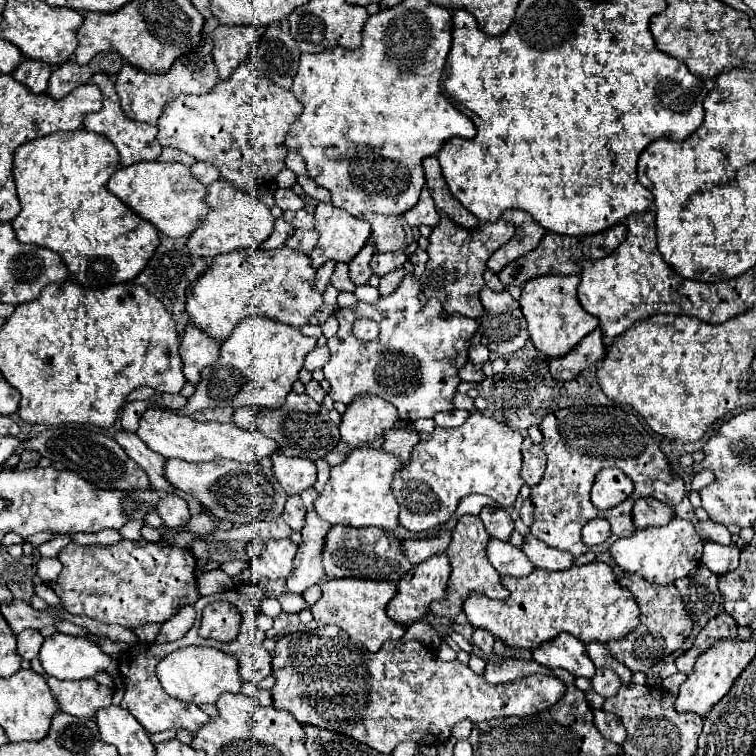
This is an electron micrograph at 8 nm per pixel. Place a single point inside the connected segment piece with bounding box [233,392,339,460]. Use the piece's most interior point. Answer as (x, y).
(301, 427)

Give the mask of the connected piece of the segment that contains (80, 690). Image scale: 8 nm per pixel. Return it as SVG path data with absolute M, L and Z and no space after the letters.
M47 678L49 688L53 690L59 706L63 712L71 716L95 718L99 708L111 706L113 690L107 686L97 684L95 680L57 680Z

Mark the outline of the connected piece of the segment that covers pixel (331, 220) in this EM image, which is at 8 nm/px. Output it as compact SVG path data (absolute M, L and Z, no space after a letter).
M317 204L315 228L321 238L311 252L311 266L319 268L327 260L349 262L367 244L371 236L371 224L355 218L333 204Z

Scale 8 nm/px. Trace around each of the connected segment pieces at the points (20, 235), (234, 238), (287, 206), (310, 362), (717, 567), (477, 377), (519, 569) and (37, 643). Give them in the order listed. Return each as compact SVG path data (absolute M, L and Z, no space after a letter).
M87 130L55 132L25 142L13 156L13 178L21 202L21 212L11 222L17 240L61 254L83 288L131 282L159 246L157 228L135 216L107 190L107 180L117 168L119 156L113 142Z
M213 182L209 186L207 204L211 206L209 214L203 216L201 226L195 228L195 232L187 238L189 254L195 258L215 258L225 252L241 250L241 248L255 248L263 244L269 234L273 232L275 218L269 214L267 206L253 200L249 194L235 190L235 186L229 186L229 182Z
M287 188L287 190L277 190L275 192L275 204L281 208L281 210L299 210L299 208L303 208L305 204L303 204L303 200L291 190L291 188Z
M317 346L315 350L311 350L305 358L305 368L309 372L317 370L317 368L323 368L325 364L329 362L329 348L327 346Z
M705 542L703 558L701 562L713 572L713 574L725 574L729 570L735 570L739 566L739 548L735 544L731 546L719 546L717 542Z
M467 362L467 364L459 370L459 378L461 381L477 383L482 381L484 377L484 373L481 370L477 371L471 362Z
M495 538L489 540L487 546L487 558L493 564L493 568L505 578L505 576L527 576L535 570L535 564L529 562L529 558L521 552L521 548L509 544L509 542L499 542Z
M25 630L17 635L17 647L19 648L18 654L23 660L31 661L38 657L43 644L43 636L37 630Z

